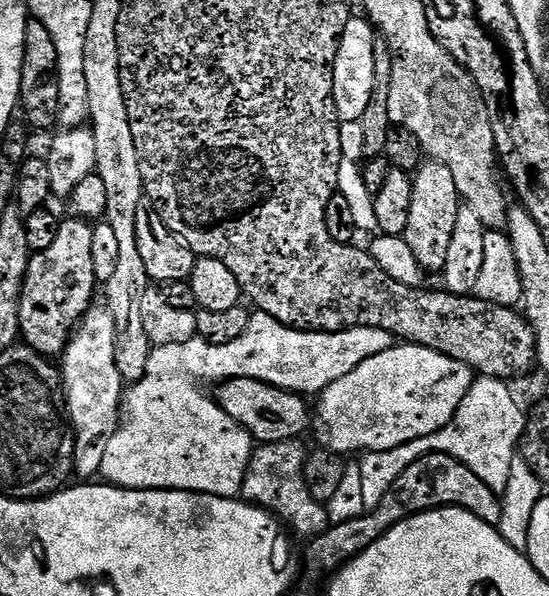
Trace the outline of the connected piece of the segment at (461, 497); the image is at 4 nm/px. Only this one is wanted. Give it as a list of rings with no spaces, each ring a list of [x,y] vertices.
[[[432,452],[429,456],[418,458],[418,462],[411,464],[401,474],[398,482],[390,486],[372,513],[350,522],[331,525],[320,536],[311,537],[309,544],[312,545],[304,552],[309,574],[320,576],[323,572],[335,573],[349,560],[365,552],[371,544],[378,542],[378,538],[382,538],[394,526],[398,526],[398,522],[408,520],[419,512],[433,512],[435,508],[461,508],[482,522],[496,526],[502,514],[502,500],[490,490],[490,486],[486,486],[486,482],[482,482],[482,478],[478,478],[478,474],[474,474],[462,462],[444,452]]]

